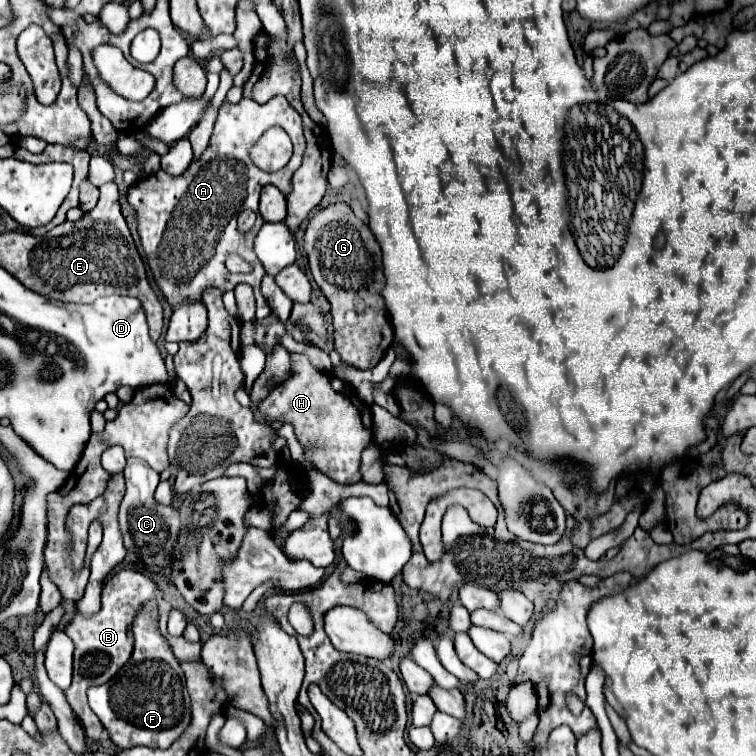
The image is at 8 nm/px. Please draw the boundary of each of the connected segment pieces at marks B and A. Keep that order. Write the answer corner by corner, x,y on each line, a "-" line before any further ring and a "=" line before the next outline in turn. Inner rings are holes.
121,570
113,574
111,578
105,580
103,584
103,594
101,594
101,610
89,618
85,616
75,616
71,624
65,626
65,634
73,640
75,652
73,652
73,684
69,690
65,690
67,702
71,704
73,712
77,714
85,734
91,740
101,740
107,736
105,726
97,718
97,714
89,708
87,704
87,690
91,686
105,684
111,680
121,666
131,658
133,652
133,634
131,634
131,624
133,616
141,608
145,600
155,598
155,588
157,584
141,574
141,572
131,572
131,570
=
277,96
265,106
257,106
257,102
247,98
237,104
225,100
219,108
215,130
211,134
207,150
197,162
187,168
183,176
173,178
167,172
159,170
157,174
139,178
127,190
127,200
137,214
137,230
143,250
147,254
147,264
151,258
149,268
153,272
153,280
173,308
183,302
199,302
207,288
219,288
227,292
233,290
237,282
247,282
255,292
255,318
263,320
271,314
259,290
265,270
253,252
255,230
247,234
239,232
237,220
233,218
237,218
237,214
245,208
251,208
255,214
259,214
259,192
265,184
273,184
283,194
287,194
291,176
301,166
303,152
305,136
301,116
287,104
285,98
-
271,126
281,126
293,142
293,156
283,170
277,170
277,174
267,174
259,170
249,158
253,144
-
229,254
239,254
241,258
245,258
253,268
251,276
233,276
223,266

